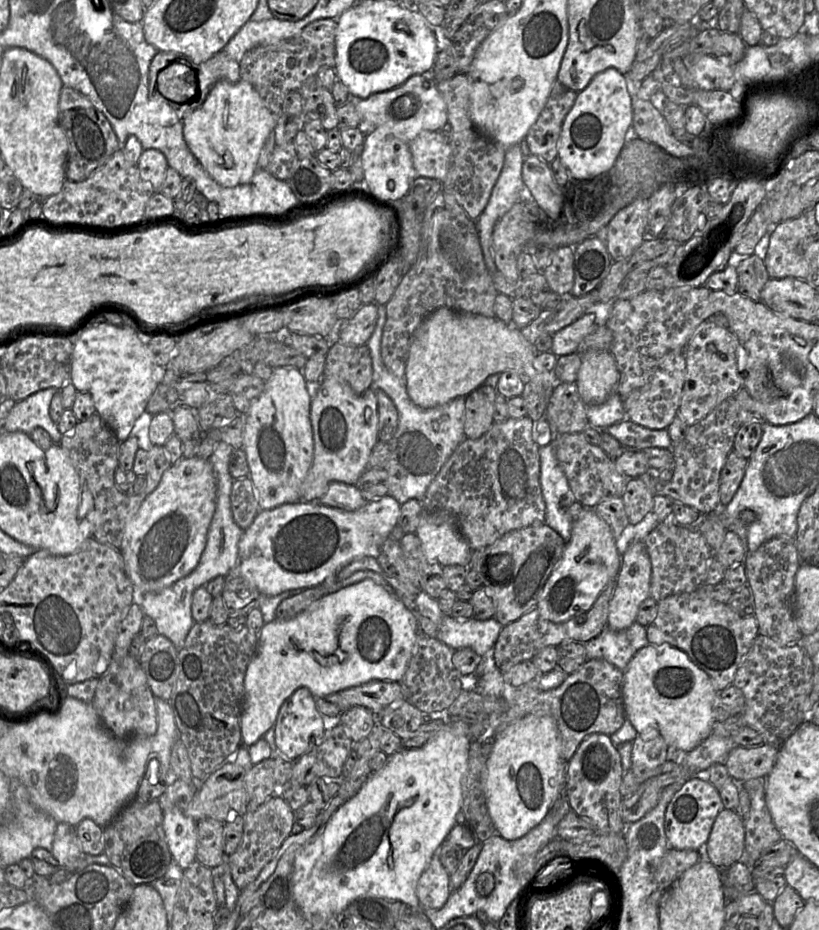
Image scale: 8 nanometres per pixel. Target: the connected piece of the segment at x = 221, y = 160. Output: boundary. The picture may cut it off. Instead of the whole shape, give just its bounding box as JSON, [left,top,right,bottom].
[183,81,277,187]

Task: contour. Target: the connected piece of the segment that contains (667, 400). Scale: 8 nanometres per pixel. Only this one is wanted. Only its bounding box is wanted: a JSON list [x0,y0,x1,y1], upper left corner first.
[622,350,685,429]

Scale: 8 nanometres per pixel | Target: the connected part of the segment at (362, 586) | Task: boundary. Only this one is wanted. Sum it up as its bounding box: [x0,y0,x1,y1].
[240,579,419,747]

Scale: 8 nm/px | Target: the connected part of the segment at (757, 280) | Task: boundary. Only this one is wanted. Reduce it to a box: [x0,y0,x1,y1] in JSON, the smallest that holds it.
[736,254,770,301]

